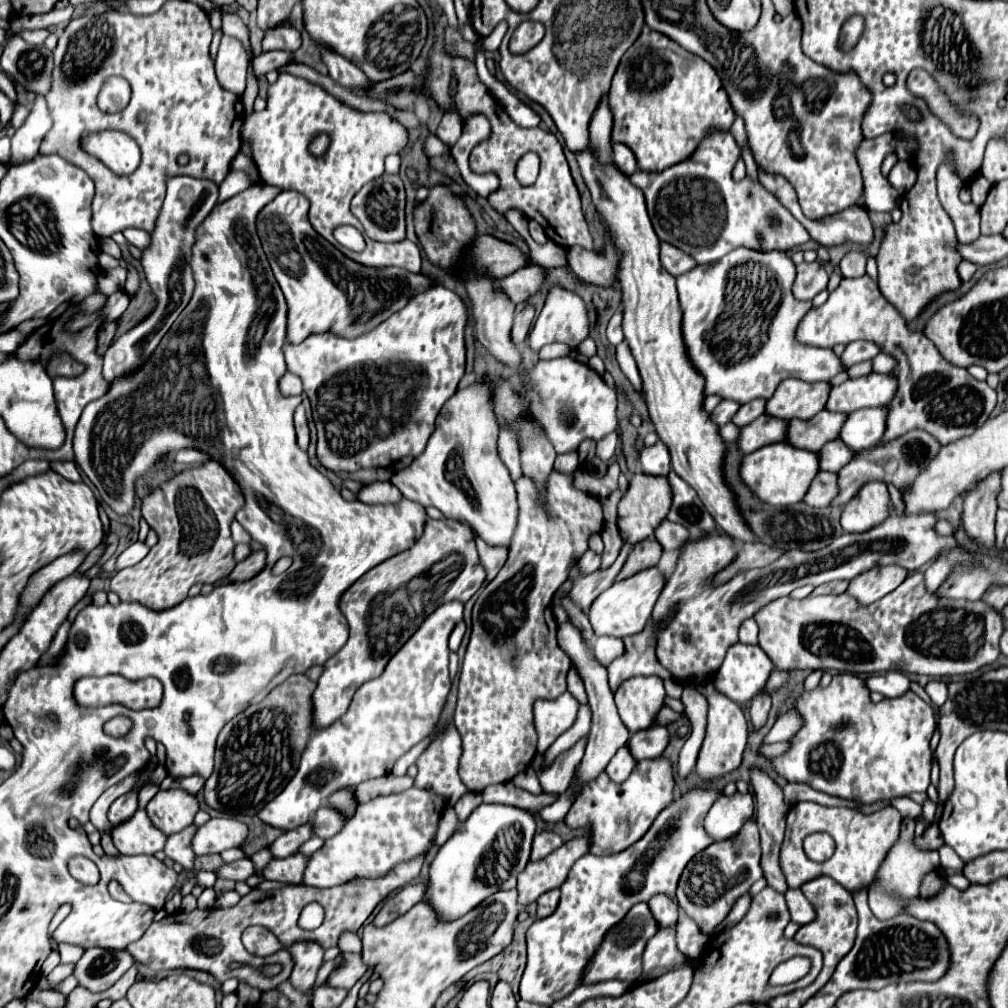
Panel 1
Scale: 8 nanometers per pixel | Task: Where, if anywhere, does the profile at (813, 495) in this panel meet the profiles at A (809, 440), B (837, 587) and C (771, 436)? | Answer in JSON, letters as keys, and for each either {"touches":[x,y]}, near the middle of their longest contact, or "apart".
{"A":"apart","B":"apart","C":"apart"}

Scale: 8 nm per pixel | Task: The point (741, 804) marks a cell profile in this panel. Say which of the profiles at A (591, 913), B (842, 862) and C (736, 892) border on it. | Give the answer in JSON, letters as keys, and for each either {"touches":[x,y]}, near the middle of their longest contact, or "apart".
{"A":{"touches":[704,818]},"B":"apart","C":{"touches":[736,832]}}

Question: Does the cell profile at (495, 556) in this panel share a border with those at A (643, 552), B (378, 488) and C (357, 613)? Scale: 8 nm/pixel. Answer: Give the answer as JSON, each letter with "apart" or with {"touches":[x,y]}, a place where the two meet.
{"A":"apart","B":"apart","C":{"touches":[478,555]}}

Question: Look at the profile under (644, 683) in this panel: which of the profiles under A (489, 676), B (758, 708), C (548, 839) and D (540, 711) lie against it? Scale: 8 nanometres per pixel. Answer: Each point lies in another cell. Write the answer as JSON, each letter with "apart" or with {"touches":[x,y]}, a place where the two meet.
{"A":"apart","B":"apart","C":"apart","D":"apart"}

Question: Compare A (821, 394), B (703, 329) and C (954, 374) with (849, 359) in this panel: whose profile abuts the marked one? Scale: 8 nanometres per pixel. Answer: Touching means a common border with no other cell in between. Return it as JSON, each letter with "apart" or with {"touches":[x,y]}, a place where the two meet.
{"A":"apart","B":{"touches":[842,362]},"C":{"touches":[867,340]}}

